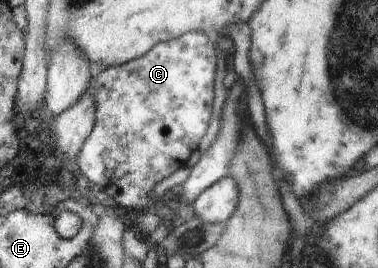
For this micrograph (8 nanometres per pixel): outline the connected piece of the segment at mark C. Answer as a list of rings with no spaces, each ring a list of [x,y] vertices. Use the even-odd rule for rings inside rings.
[[[190,31],[179,37],[170,39],[166,42],[155,44],[145,55],[122,63],[121,65],[108,66],[103,70],[97,70],[93,74],[89,90],[94,93],[94,104],[96,105],[95,127],[84,140],[81,151],[77,157],[77,167],[81,169],[83,175],[87,177],[90,183],[96,185],[96,188],[104,189],[109,203],[116,203],[123,207],[131,207],[138,213],[141,211],[153,211],[155,200],[152,199],[153,187],[167,179],[169,175],[175,173],[177,169],[186,165],[191,153],[199,147],[199,141],[209,127],[213,105],[213,81],[215,81],[215,71],[217,71],[217,56],[215,56],[216,44],[214,39],[207,37],[203,32]]]

